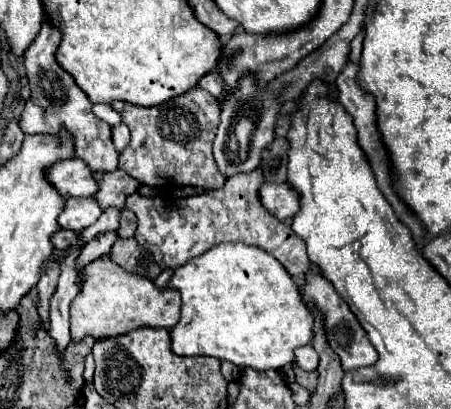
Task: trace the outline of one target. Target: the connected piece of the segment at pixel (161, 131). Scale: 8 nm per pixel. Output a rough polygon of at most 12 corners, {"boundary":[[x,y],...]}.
{"boundary":[[194,88],[160,106],[112,102],[130,128],[120,168],[164,188],[224,184],[220,102]]}

